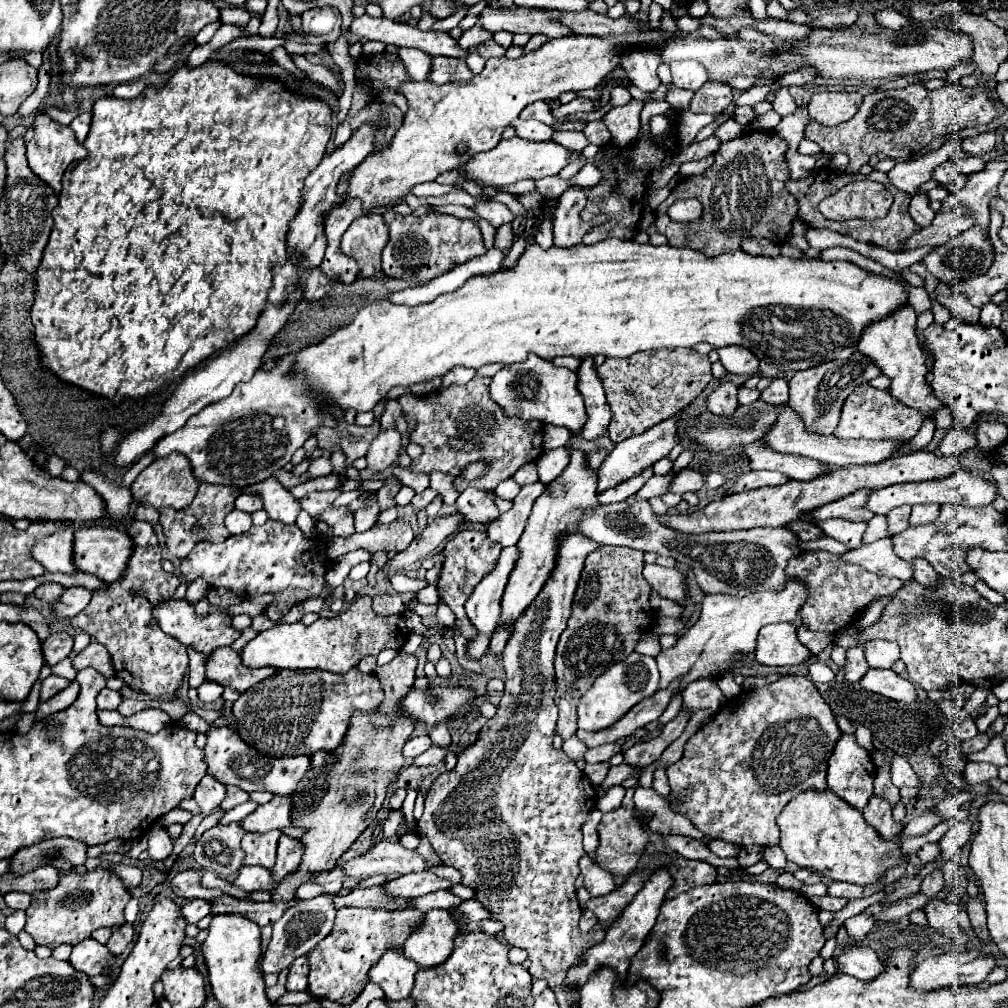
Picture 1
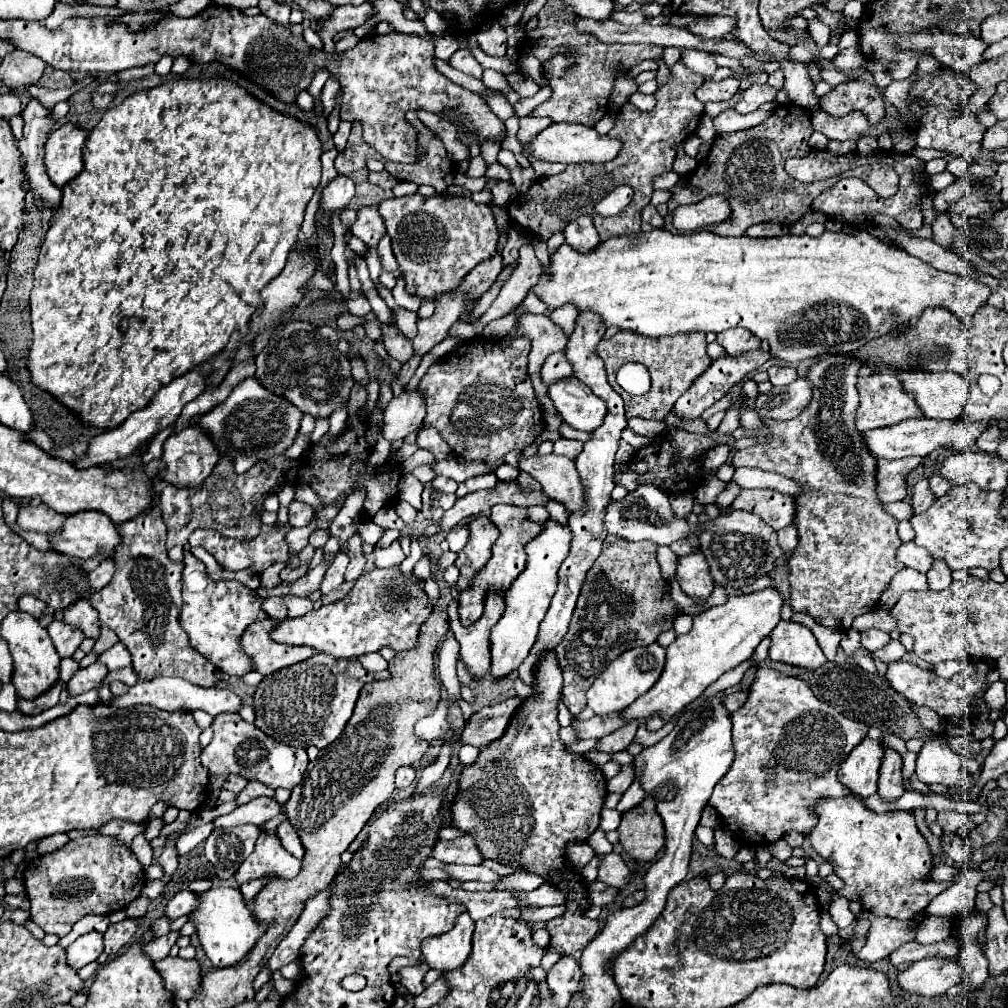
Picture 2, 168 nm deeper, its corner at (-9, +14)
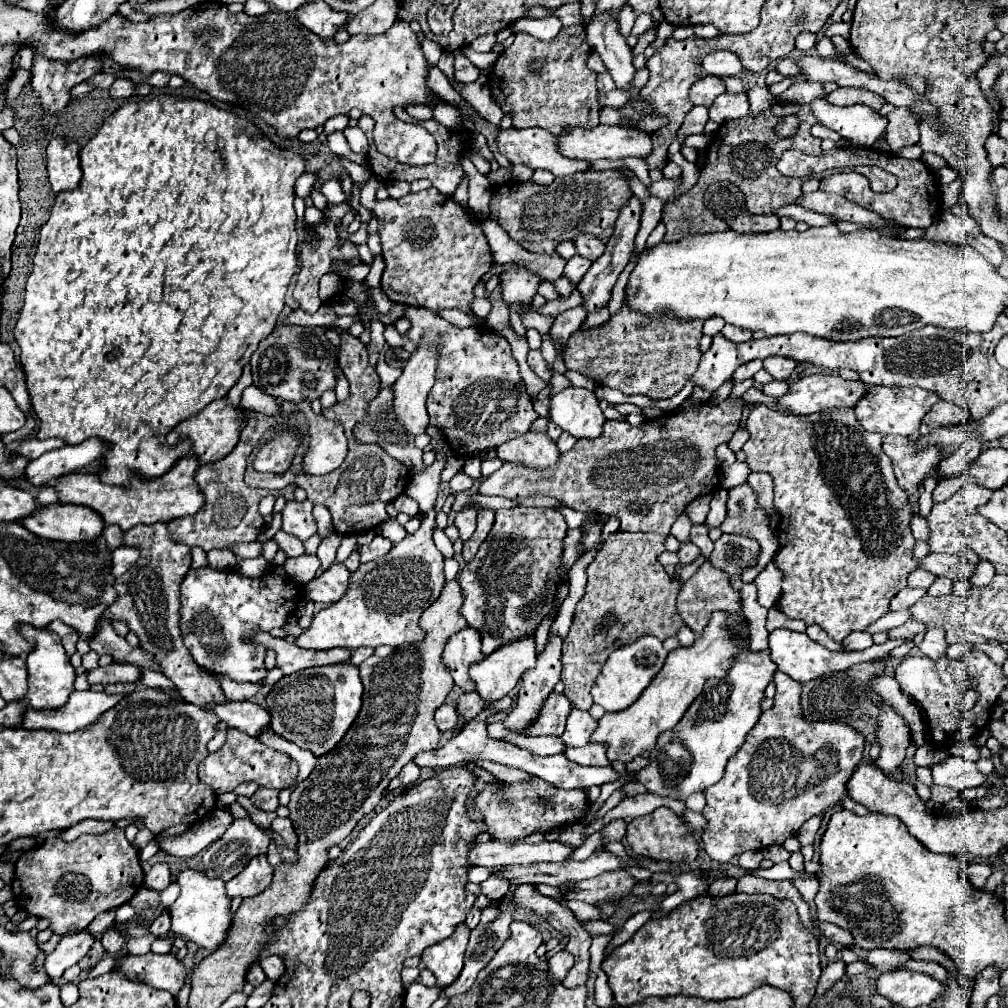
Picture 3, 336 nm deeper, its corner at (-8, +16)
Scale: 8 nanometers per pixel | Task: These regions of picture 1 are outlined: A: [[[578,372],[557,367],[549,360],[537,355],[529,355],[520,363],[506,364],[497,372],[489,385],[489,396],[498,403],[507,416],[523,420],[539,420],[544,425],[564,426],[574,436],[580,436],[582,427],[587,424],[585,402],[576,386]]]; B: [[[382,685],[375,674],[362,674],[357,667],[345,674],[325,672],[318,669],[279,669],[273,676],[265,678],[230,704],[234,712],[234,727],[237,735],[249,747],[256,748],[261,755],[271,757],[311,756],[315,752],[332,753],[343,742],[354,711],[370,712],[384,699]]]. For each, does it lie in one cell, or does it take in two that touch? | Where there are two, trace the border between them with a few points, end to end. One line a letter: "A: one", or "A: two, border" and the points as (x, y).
A: one
B: one

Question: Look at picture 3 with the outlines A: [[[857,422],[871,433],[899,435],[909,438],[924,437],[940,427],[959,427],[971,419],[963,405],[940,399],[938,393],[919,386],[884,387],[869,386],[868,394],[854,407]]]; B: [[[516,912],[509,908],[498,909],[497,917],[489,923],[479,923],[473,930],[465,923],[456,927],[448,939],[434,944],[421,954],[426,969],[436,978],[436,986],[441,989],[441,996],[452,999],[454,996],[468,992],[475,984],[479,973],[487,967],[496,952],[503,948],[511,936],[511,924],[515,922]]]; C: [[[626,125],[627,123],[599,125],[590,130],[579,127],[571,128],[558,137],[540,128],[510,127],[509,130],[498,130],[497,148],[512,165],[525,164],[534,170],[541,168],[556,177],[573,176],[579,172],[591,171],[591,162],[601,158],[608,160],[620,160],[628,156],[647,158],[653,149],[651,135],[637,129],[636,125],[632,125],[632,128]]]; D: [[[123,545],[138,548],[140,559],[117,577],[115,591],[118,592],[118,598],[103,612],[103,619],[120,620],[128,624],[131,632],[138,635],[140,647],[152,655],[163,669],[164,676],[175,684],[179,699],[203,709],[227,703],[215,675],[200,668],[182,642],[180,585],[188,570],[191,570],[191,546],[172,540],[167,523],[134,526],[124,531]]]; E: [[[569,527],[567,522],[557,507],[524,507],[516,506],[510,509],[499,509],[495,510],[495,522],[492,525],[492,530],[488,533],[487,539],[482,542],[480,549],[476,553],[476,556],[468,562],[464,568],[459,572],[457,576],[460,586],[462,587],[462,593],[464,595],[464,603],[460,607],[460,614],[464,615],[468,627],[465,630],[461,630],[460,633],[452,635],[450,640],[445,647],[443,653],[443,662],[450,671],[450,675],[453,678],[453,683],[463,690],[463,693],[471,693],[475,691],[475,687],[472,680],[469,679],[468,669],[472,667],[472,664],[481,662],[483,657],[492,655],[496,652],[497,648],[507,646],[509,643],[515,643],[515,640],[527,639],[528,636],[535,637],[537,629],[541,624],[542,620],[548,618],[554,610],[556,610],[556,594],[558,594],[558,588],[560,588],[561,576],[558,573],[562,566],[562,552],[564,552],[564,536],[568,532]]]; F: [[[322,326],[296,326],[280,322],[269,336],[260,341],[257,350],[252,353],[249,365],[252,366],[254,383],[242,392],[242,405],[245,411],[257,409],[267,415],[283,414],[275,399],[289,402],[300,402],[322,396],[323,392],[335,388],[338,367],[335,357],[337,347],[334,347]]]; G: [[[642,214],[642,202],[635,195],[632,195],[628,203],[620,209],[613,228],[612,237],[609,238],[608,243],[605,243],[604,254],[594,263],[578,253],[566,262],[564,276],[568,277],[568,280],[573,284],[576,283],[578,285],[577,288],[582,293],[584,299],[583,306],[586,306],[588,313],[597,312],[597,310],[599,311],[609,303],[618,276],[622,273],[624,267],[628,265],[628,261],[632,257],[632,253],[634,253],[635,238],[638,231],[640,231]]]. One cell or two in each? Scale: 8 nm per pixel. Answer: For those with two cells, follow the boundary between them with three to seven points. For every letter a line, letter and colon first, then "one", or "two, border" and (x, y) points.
A: two, border (941, 399), (922, 418), (916, 436)
B: two, border (471, 930), (464, 951), (464, 963), (461, 972), (449, 985), (441, 989)
C: two, border (557, 137), (557, 146), (566, 155), (578, 159), (586, 159), (590, 163)
D: one
E: two, border (468, 627), (473, 627), (479, 634), (480, 653), (483, 656)
F: two, border (253, 385), (264, 392), (274, 399)
G: two, border (592, 263), (583, 274), (576, 283)

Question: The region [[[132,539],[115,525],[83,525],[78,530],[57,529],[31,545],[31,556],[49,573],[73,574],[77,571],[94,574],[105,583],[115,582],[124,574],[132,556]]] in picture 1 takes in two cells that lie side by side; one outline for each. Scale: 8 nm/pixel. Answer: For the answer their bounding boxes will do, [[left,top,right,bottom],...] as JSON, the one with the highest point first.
[[72,525,132,583],[31,528,77,573]]

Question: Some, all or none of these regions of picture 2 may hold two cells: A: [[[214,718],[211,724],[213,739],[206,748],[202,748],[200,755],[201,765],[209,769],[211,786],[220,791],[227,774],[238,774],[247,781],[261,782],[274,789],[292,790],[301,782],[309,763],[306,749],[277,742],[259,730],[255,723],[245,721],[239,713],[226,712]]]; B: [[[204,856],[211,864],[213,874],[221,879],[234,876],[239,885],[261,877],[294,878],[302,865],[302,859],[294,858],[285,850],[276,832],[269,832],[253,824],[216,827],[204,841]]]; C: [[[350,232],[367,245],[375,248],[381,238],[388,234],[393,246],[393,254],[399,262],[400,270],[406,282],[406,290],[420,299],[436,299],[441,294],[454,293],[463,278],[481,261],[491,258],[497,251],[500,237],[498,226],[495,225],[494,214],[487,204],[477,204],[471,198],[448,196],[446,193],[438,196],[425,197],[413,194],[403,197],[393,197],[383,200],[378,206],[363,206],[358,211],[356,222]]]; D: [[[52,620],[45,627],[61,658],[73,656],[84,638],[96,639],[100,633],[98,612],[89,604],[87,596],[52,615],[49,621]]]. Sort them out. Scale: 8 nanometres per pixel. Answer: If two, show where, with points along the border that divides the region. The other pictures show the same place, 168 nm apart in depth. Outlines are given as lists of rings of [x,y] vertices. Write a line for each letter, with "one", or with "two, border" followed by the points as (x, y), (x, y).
A: one
B: two, border (260, 828), (252, 851), (240, 862), (234, 875)
C: two, border (378, 206), (382, 220), (387, 233)
D: two, border (61, 613), (61, 618), (77, 627), (85, 637)

